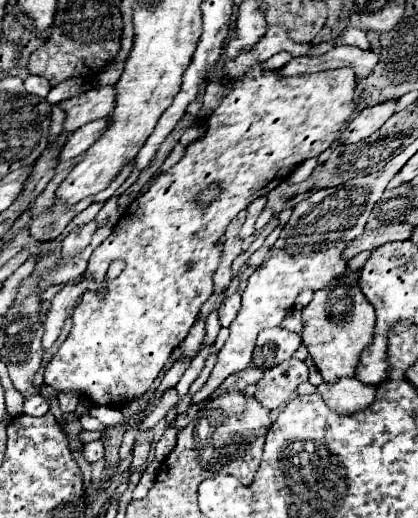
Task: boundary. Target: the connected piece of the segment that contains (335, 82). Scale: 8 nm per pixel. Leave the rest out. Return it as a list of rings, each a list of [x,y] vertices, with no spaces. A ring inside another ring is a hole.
[[[262,63],[248,67],[244,77],[234,81],[222,103],[200,121],[206,125],[206,133],[186,147],[184,157],[174,167],[154,179],[150,189],[128,207],[112,235],[92,253],[86,273],[94,277],[98,287],[104,287],[108,265],[114,259],[126,261],[126,269],[108,283],[106,297],[96,291],[84,293],[72,311],[68,339],[44,369],[44,383],[56,391],[76,389],[86,401],[108,407],[122,407],[142,397],[160,375],[170,353],[186,339],[202,303],[214,293],[212,279],[222,259],[216,243],[224,235],[224,228],[254,199],[276,189],[300,163],[318,157],[342,137],[344,125],[358,107],[354,91],[356,73],[348,67],[294,79],[280,77],[276,69],[266,71]],[[210,185],[218,185],[222,191],[212,203],[200,205],[198,195]]]

